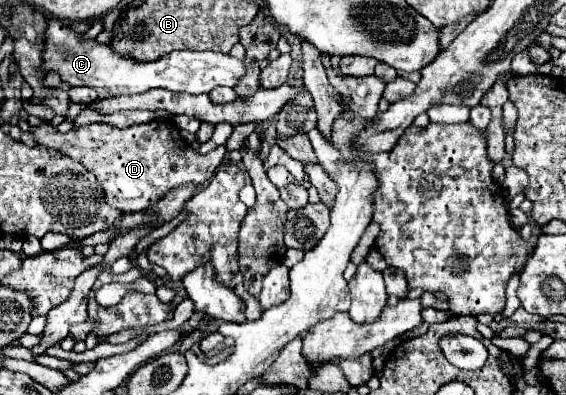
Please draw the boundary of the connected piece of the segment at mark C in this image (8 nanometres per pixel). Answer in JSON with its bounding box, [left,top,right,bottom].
[44,20,246,94]

